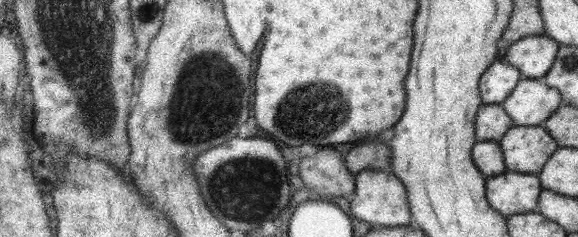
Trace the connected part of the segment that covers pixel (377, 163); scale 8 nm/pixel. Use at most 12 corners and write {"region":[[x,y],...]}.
{"region":[[383,144],[351,147],[344,157],[352,175],[391,170],[391,151]]}

